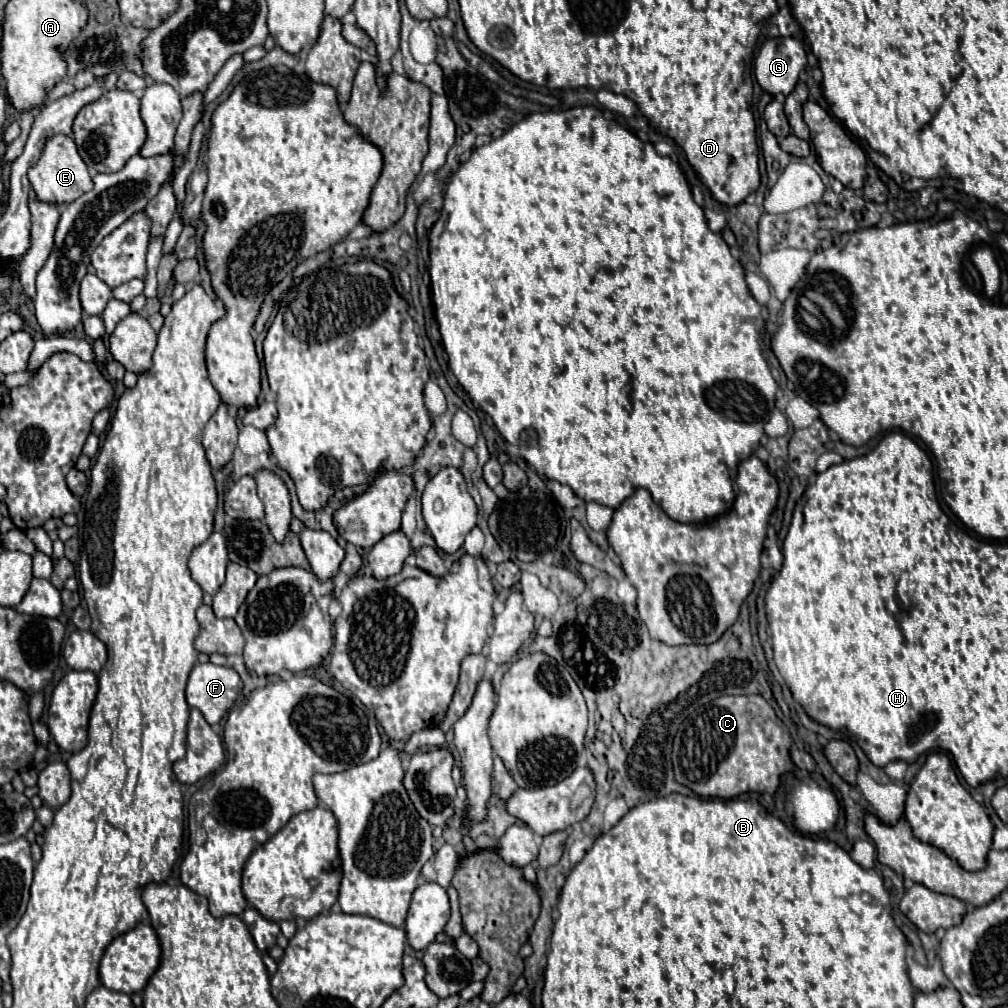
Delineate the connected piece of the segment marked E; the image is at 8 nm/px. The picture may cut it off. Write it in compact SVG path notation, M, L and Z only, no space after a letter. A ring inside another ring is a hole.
M55 135L45 143L41 159L37 161L35 167L29 169L29 181L31 181L33 191L37 193L39 201L51 201L57 207L67 205L67 203L75 201L77 197L81 197L83 193L93 189L89 169L87 169L85 161L79 157L73 139L67 135Z

